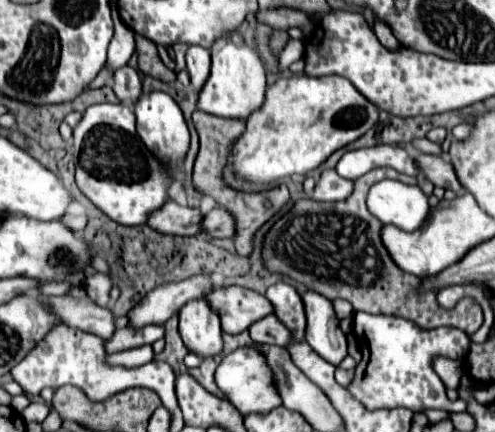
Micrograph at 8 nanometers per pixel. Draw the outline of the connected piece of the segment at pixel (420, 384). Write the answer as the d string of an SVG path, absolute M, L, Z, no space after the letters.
M354 313L354 334L357 340L362 340L362 359L354 371L352 383L346 389L354 399L360 399L368 411L410 407L412 413L422 413L426 409L458 413L466 409L464 401L450 401L446 397L444 383L432 367L436 357L462 359L466 355L470 341L464 331L454 327L420 329L416 323L404 317Z

